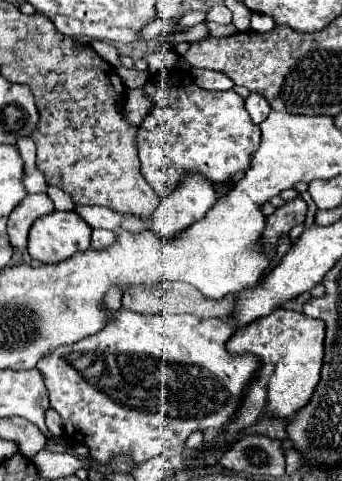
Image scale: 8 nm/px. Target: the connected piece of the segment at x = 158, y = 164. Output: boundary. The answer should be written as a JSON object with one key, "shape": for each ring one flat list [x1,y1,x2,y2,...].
{"shape":[[184,71,173,76,177,76,177,85,158,87,152,79,144,85,156,107,142,121,136,141,142,175,160,197,170,195,190,171,206,173,214,183,230,179,236,171,246,171,250,155,260,143,260,129,252,123,244,99,236,91,202,89]]}

